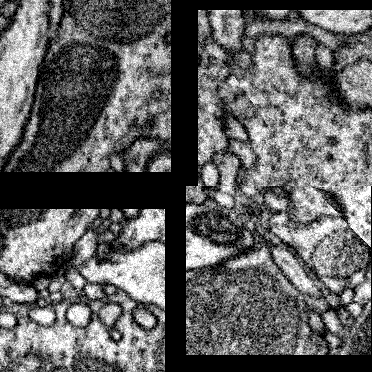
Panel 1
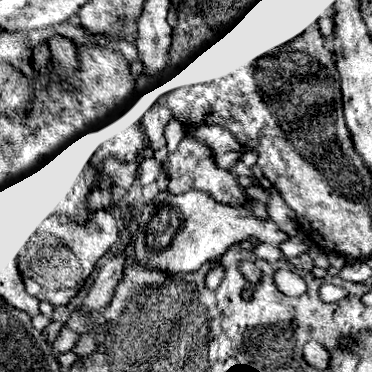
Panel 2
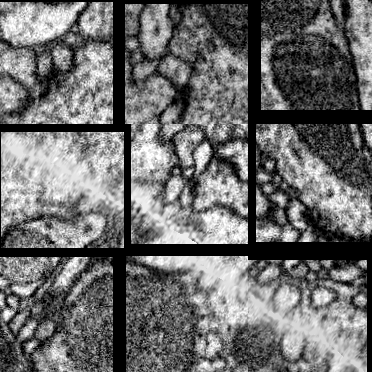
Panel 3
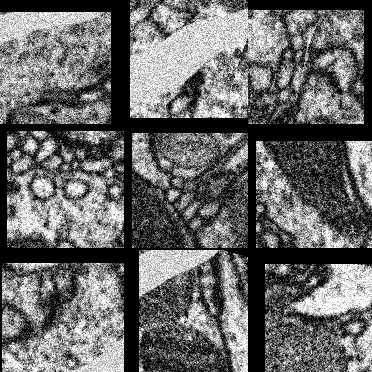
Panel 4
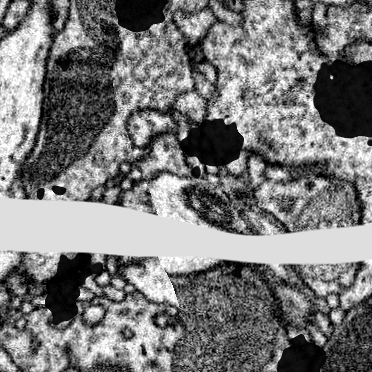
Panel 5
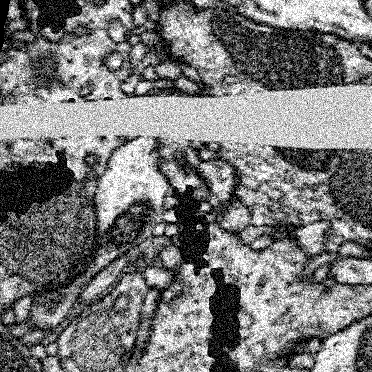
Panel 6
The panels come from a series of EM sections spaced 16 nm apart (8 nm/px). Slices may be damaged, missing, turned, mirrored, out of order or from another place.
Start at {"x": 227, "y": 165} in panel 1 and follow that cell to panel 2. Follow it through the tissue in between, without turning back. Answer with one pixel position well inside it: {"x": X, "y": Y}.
{"x": 154, "y": 121}

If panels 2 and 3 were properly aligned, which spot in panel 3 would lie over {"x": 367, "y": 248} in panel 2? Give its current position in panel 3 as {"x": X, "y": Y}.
{"x": 369, "y": 230}

